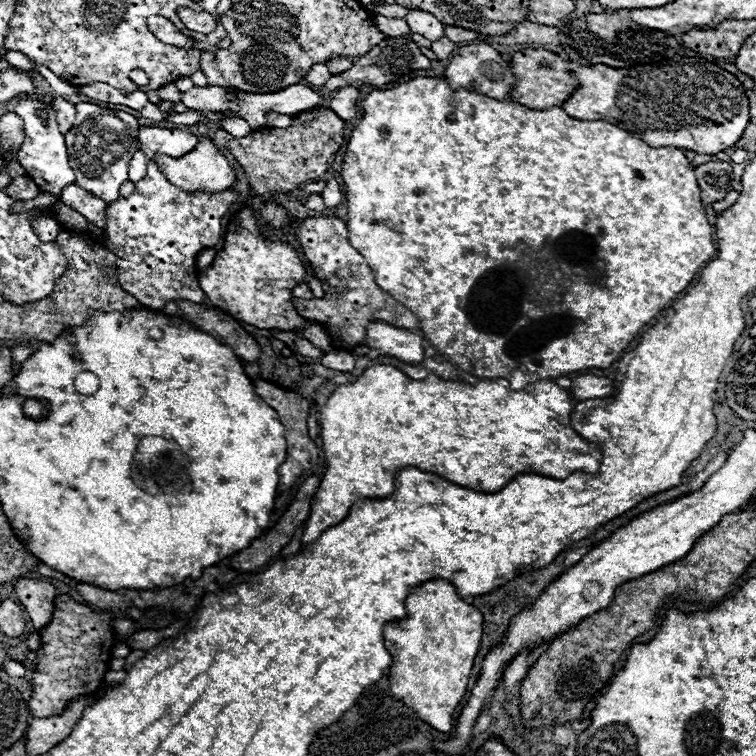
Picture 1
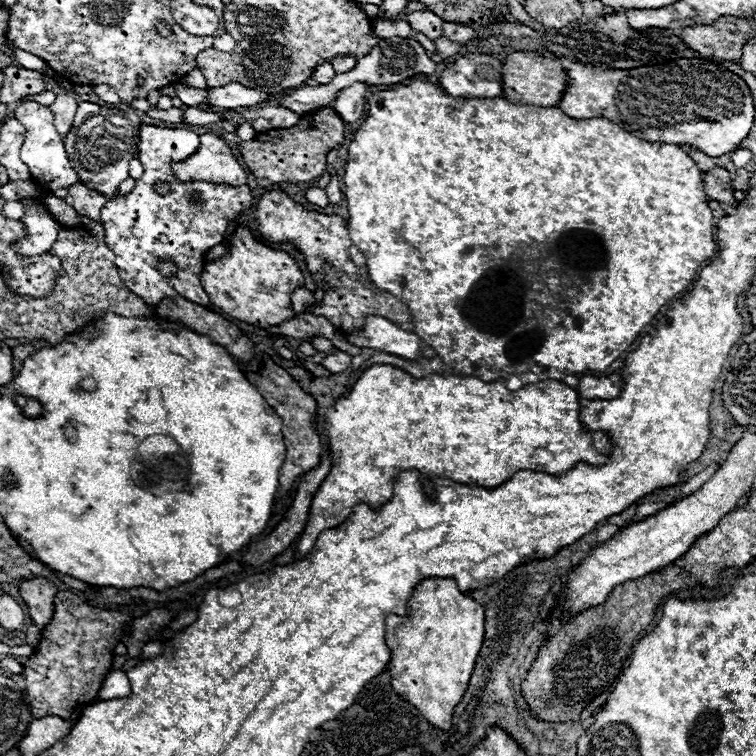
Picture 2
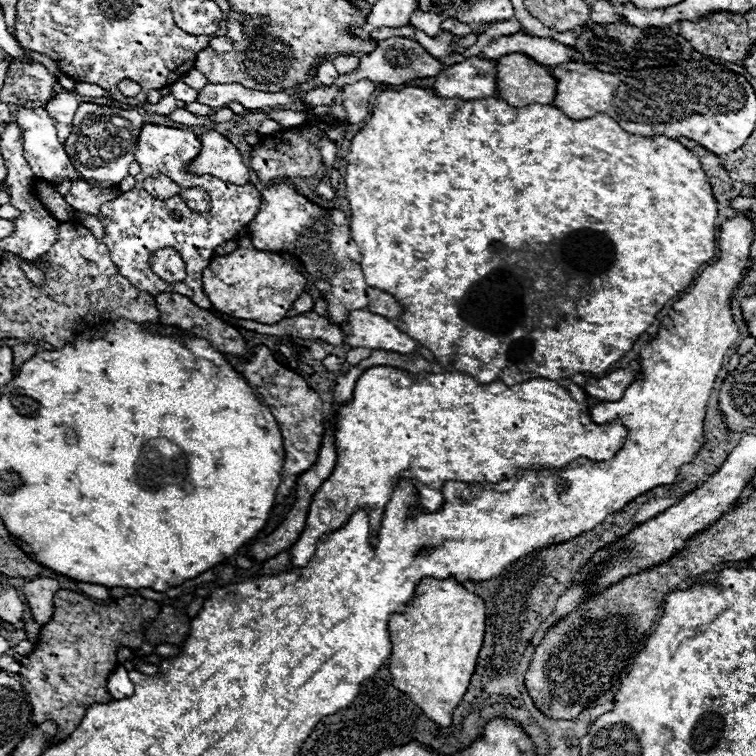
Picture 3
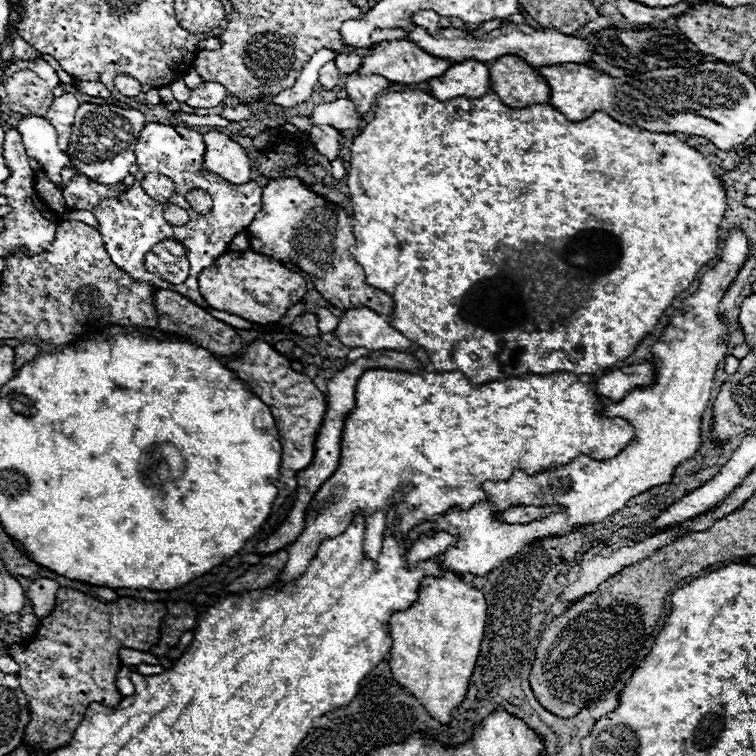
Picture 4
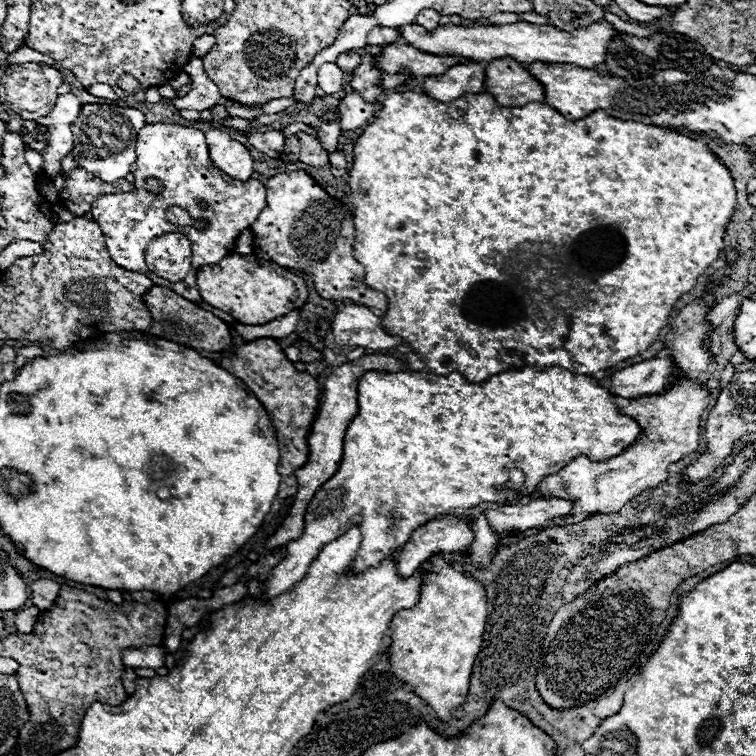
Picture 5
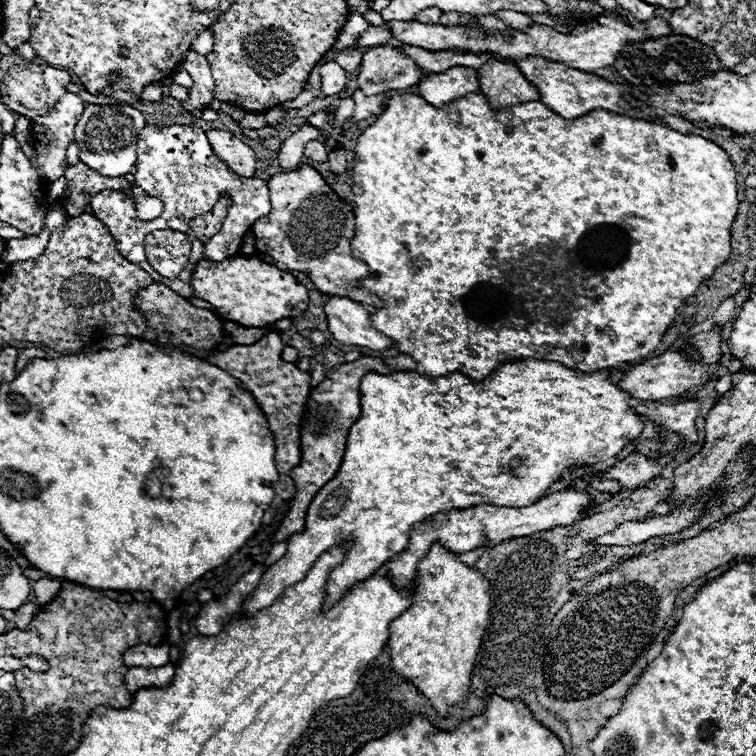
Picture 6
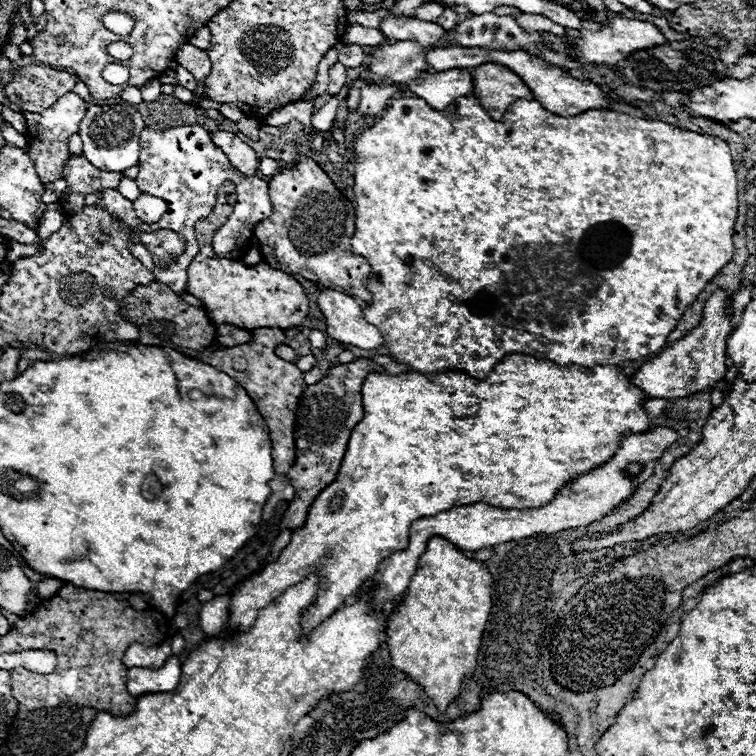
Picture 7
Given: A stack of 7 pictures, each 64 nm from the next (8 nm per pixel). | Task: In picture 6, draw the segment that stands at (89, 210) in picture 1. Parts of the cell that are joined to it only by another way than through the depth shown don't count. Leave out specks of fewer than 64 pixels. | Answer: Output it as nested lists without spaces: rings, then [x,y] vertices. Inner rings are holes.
[[[82,162],[68,166],[64,172],[64,178],[68,184],[62,196],[62,206],[70,216],[84,214],[90,198],[98,192],[104,192],[104,190],[120,192],[126,188],[132,188],[126,178],[104,178]]]

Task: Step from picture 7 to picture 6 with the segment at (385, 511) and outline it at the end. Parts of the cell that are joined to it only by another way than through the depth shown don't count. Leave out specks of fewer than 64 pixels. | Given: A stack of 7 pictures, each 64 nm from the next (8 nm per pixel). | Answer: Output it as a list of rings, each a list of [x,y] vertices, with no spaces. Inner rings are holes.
[[[522,360],[522,362],[512,362],[512,364],[504,364],[502,368],[498,368],[496,374],[486,376],[482,382],[472,382],[470,378],[466,378],[460,372],[452,372],[448,376],[440,376],[440,378],[432,378],[426,374],[418,374],[418,372],[394,372],[394,374],[376,374],[376,372],[368,372],[368,376],[364,376],[364,380],[360,382],[360,420],[350,428],[348,432],[348,440],[346,440],[346,452],[344,452],[344,460],[342,466],[338,470],[338,474],[324,484],[324,488],[320,488],[320,492],[314,496],[314,500],[308,506],[306,512],[306,528],[302,534],[294,534],[288,538],[288,550],[286,554],[274,562],[264,574],[262,580],[256,588],[256,592],[246,600],[244,604],[244,612],[246,614],[254,614],[258,612],[258,608],[268,608],[272,604],[272,600],[276,600],[288,586],[296,584],[298,580],[304,580],[306,572],[312,568],[312,564],[318,560],[318,556],[322,552],[326,552],[330,546],[340,544],[342,540],[346,540],[348,536],[354,536],[356,542],[352,546],[352,550],[346,554],[346,560],[334,568],[329,574],[328,582],[326,583],[326,606],[332,606],[342,594],[344,590],[348,590],[354,582],[360,582],[364,578],[368,578],[372,572],[376,572],[390,556],[398,554],[400,550],[406,548],[408,544],[408,532],[416,522],[426,520],[428,516],[438,514],[439,512],[448,512],[454,508],[470,508],[476,504],[492,504],[492,506],[528,506],[532,502],[538,502],[546,490],[552,486],[552,482],[560,476],[562,470],[566,470],[568,466],[574,464],[598,464],[598,462],[606,462],[610,458],[616,458],[624,446],[634,440],[642,428],[644,422],[638,414],[634,414],[630,410],[630,406],[626,404],[630,396],[624,394],[616,384],[612,384],[606,376],[602,376],[602,372],[592,372],[592,374],[584,374],[578,370],[570,370],[558,362],[540,362],[540,360]]]

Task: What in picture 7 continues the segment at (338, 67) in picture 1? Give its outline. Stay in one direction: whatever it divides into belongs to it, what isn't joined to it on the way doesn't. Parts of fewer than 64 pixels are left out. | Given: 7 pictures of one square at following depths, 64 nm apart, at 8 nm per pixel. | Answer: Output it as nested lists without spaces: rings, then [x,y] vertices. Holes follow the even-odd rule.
[[[344,44],[340,46],[340,52],[338,52],[338,62],[344,64],[346,68],[358,68],[362,66],[366,54],[362,52],[362,46],[358,44]]]

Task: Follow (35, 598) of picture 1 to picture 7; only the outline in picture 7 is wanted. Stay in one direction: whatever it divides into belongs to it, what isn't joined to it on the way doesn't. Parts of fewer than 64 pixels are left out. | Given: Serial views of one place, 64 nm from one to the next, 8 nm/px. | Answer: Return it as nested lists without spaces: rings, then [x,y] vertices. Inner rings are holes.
[[[42,580],[42,582],[36,584],[36,592],[38,592],[38,596],[42,600],[52,598],[60,588],[62,588],[62,582],[60,580]]]

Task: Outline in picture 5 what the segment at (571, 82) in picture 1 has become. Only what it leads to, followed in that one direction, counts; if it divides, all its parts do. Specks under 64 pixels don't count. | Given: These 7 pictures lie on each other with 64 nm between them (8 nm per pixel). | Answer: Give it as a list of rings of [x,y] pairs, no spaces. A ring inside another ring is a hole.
[[[498,58],[484,66],[486,70],[486,92],[494,96],[500,106],[526,106],[528,102],[544,102],[544,86],[514,58]]]

